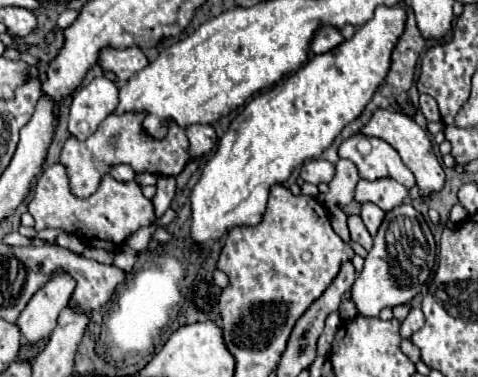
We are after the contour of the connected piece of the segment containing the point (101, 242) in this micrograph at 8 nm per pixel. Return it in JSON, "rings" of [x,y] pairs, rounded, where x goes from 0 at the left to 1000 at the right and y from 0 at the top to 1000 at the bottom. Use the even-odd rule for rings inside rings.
{"rings":[[[128,435],[103,440],[86,462],[73,493],[73,515],[61,536],[61,562],[73,578],[73,610],[128,605],[132,615],[157,621],[178,653],[215,658],[228,668],[241,668],[278,615],[287,615],[295,599],[308,599],[324,578],[320,536],[299,520],[287,483],[245,483],[224,462],[207,504],[195,520],[169,531],[149,515],[136,446]]]}

